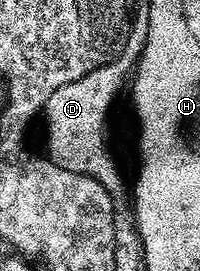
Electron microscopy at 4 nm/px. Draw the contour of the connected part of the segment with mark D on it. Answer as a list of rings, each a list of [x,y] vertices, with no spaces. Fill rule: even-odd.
[[[120,48],[114,59],[85,74],[80,81],[65,83],[49,96],[41,112],[41,121],[47,124],[46,156],[56,161],[65,171],[84,173],[97,179],[103,175],[115,177],[116,164],[112,159],[112,146],[108,144],[107,112],[115,96],[132,80],[136,62],[129,59],[128,51]]]

